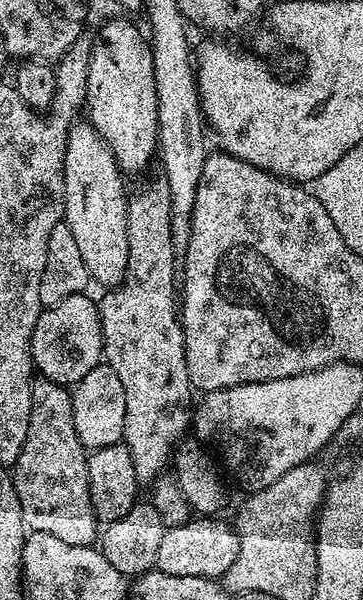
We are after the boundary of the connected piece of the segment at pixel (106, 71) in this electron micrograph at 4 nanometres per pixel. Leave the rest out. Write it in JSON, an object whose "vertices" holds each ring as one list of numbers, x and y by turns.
{"vertices":[[131,17,112,18,100,30,101,42,93,45,88,77,87,121,106,140,114,160,125,175,140,174,157,157,158,151,158,92,154,84,154,60,152,47,145,31,131,22]]}

